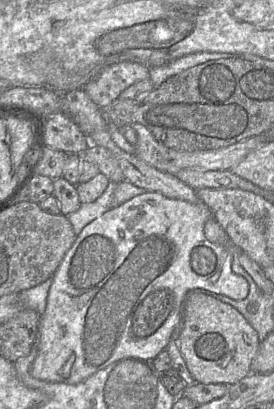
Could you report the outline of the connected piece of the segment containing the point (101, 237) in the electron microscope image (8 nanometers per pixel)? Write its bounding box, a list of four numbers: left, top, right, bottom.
[30,192,249,384]

